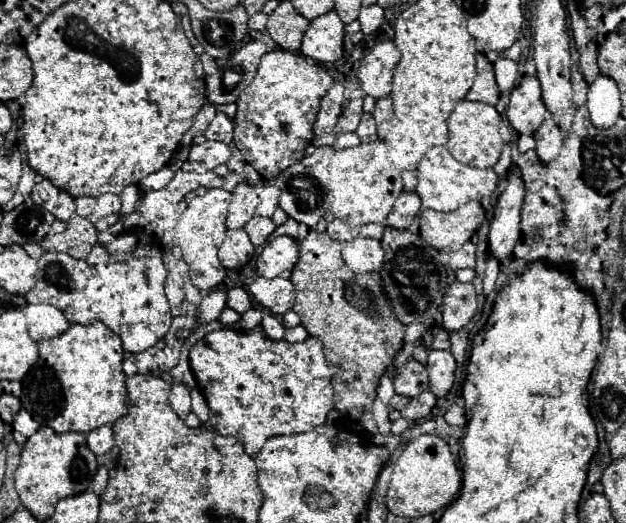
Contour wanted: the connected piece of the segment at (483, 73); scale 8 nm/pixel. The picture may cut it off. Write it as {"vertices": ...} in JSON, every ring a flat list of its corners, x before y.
{"vertices":[[475,53,475,83,467,93,469,101,481,101,487,105,499,103,499,89,493,79,493,65,487,61,483,53]]}

